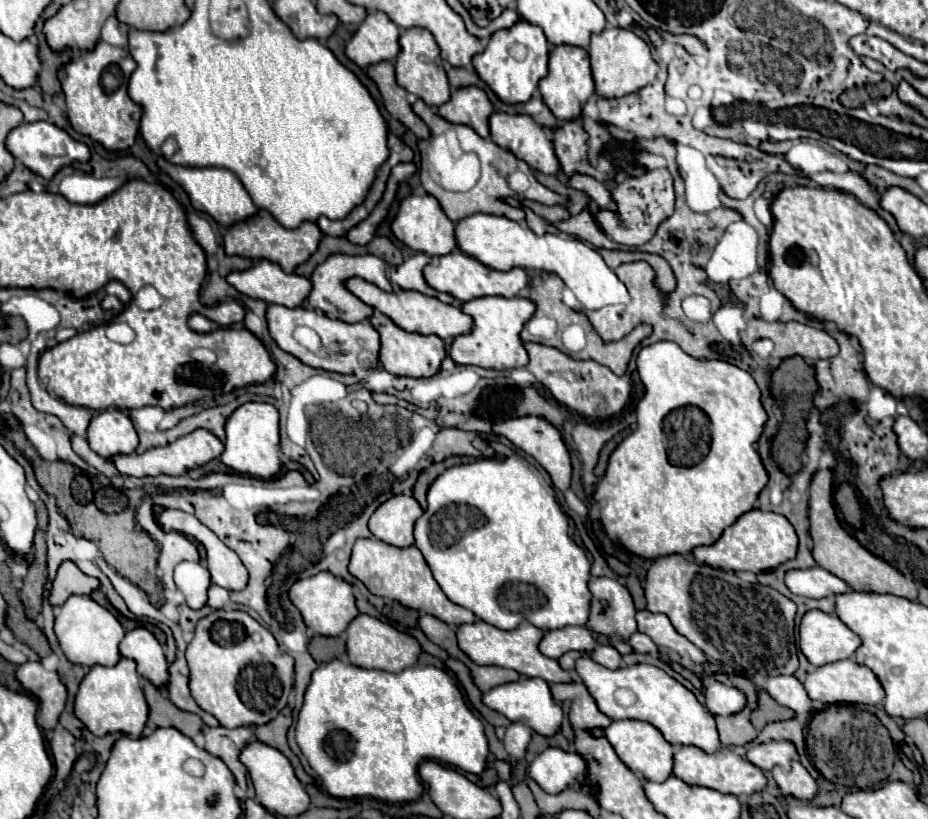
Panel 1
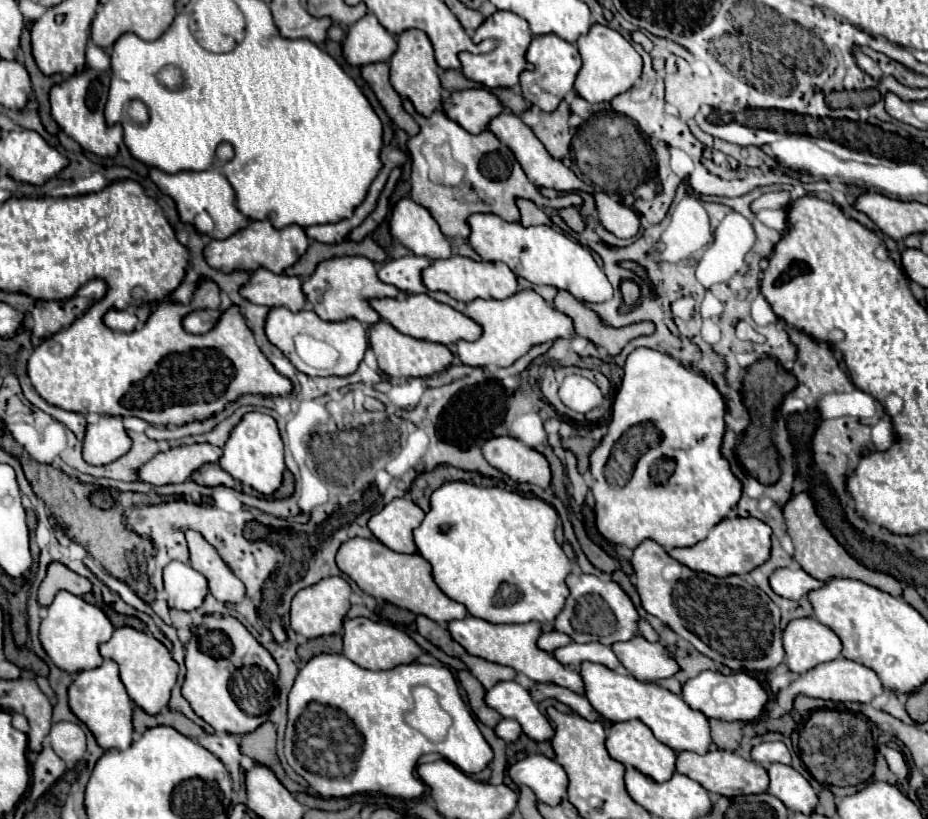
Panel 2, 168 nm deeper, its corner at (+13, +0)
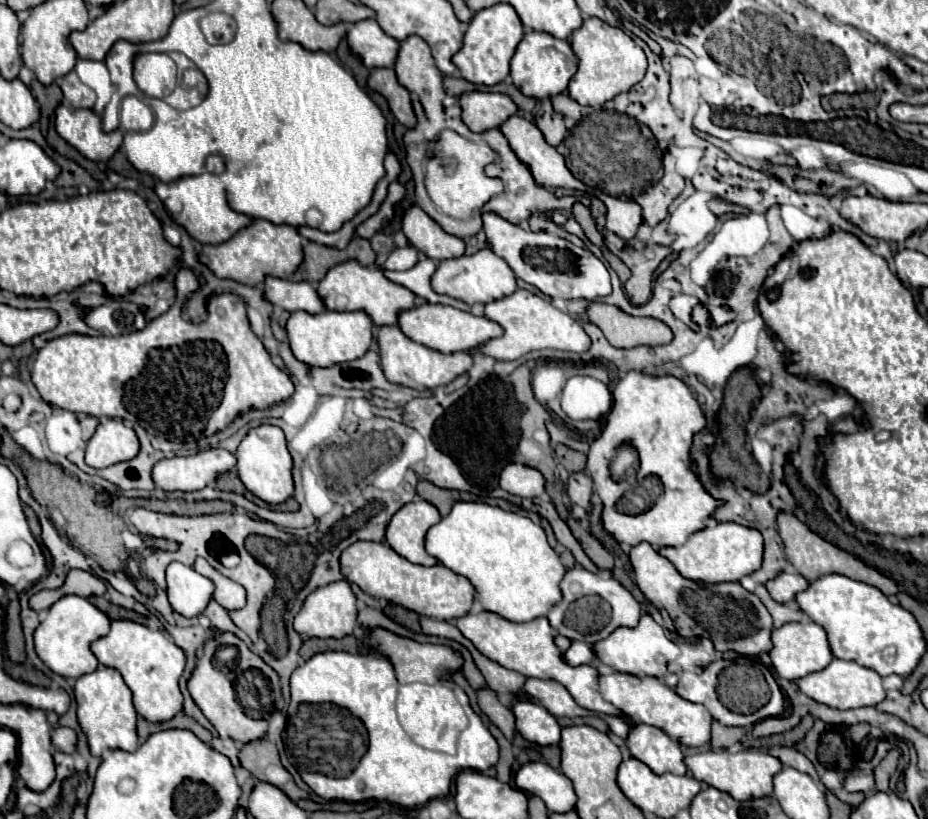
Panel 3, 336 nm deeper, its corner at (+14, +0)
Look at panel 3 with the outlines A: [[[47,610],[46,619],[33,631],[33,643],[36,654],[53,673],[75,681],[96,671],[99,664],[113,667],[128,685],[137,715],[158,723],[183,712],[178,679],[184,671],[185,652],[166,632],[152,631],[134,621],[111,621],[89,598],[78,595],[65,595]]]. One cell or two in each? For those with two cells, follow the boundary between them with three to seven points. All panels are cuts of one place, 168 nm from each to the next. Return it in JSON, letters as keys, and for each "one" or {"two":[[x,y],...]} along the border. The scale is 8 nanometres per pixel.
{"A":{"two":[[111,621],[109,630],[105,635],[97,638],[90,645],[90,650],[99,663]]}}

